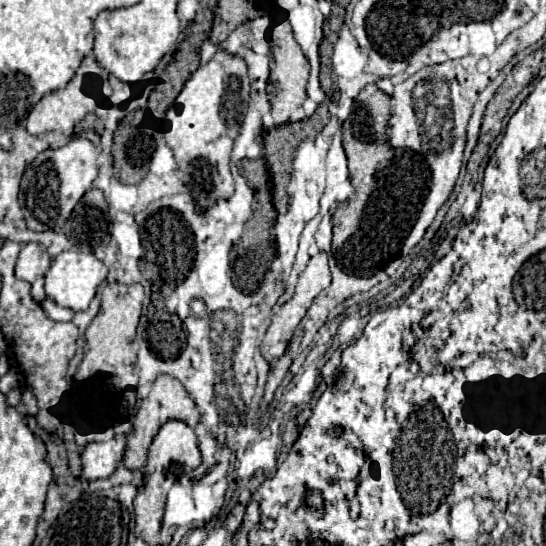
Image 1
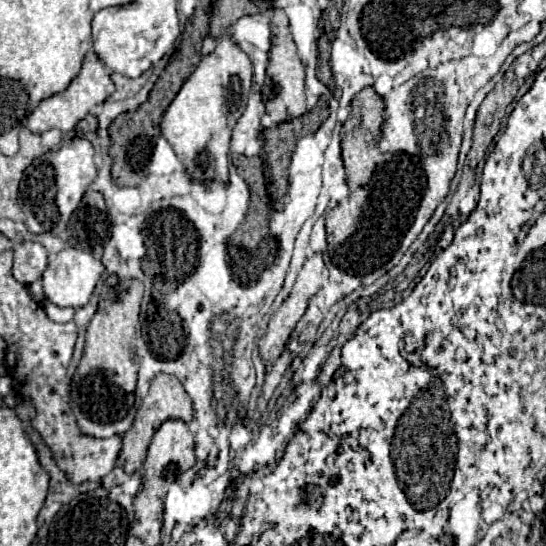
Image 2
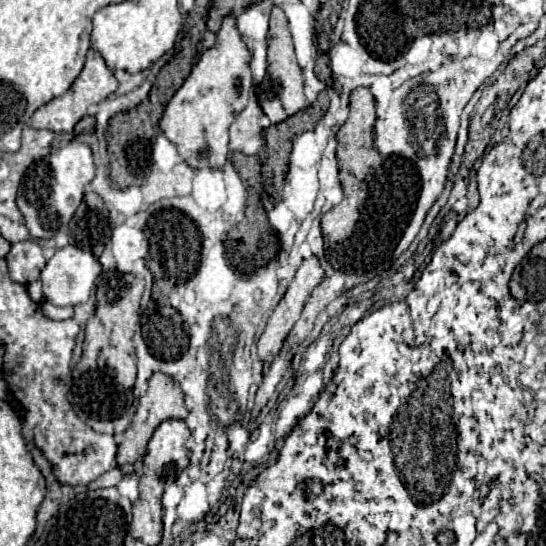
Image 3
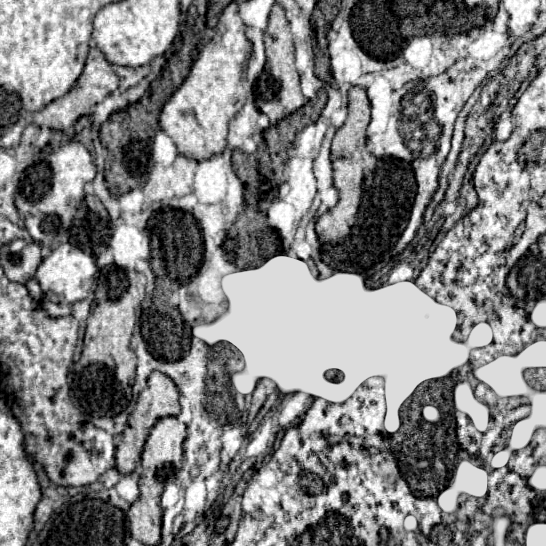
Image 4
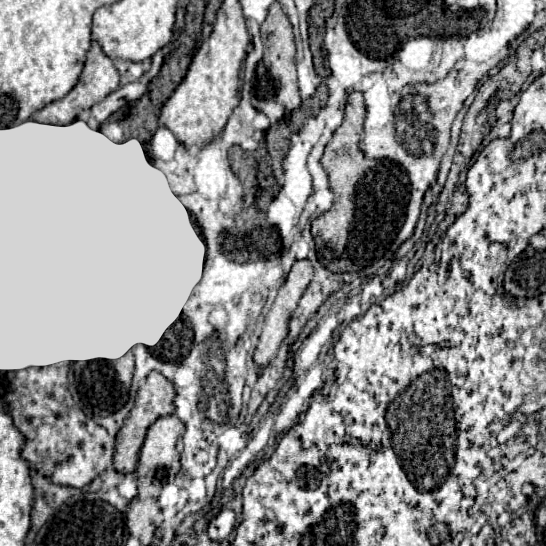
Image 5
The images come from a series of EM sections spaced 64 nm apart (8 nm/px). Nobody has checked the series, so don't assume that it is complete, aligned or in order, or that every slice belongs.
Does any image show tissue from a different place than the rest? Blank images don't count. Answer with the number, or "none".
none

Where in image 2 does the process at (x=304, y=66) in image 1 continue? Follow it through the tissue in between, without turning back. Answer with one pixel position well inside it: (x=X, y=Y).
(x=285, y=94)

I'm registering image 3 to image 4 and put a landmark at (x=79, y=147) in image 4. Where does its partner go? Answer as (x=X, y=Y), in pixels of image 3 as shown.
(x=79, y=147)

